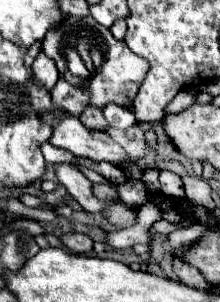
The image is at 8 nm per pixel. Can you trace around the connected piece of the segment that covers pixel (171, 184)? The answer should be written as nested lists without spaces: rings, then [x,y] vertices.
[[[161,170],[159,181],[161,184],[161,192],[165,196],[175,199],[182,199],[185,197],[182,179],[177,174],[168,170]]]

